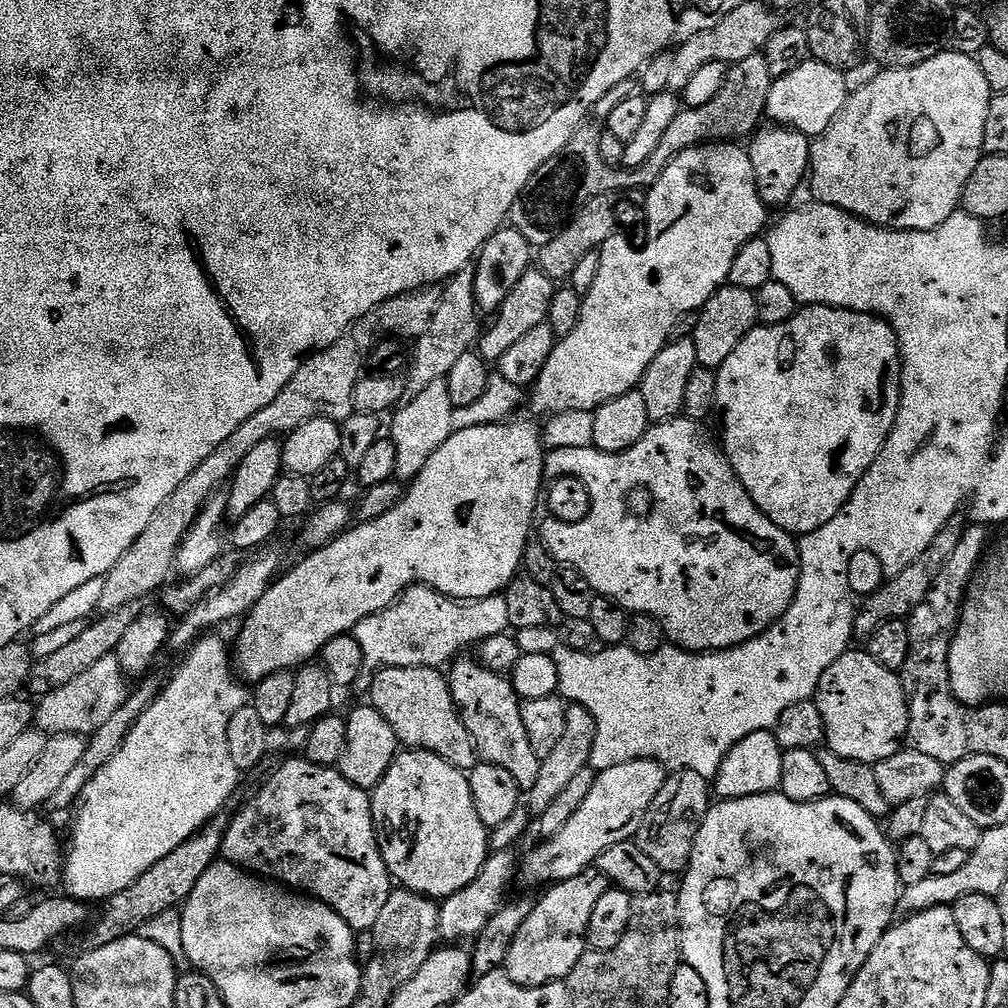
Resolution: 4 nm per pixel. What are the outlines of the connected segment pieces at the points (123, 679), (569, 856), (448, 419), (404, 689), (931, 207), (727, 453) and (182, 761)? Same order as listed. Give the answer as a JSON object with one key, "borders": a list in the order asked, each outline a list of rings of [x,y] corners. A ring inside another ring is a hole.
{"borders":[[[[116,655],[98,658],[90,670],[78,674],[74,682],[58,686],[52,692],[43,693],[34,708],[34,724],[39,731],[57,736],[58,734],[78,734],[85,738],[92,735],[114,715],[114,710],[130,691],[129,677],[122,670]]],[[[656,760],[626,762],[622,766],[614,766],[610,770],[599,773],[594,786],[590,786],[590,794],[586,794],[586,802],[582,802],[578,810],[574,810],[570,820],[550,839],[537,843],[537,848],[525,860],[523,857],[518,868],[519,875],[521,877],[524,875],[524,880],[528,884],[548,886],[553,882],[574,878],[578,874],[589,871],[602,854],[602,850],[606,850],[606,846],[618,846],[618,842],[632,840],[635,837],[650,802],[654,802],[654,794],[662,790],[665,775],[664,765]]],[[[447,379],[434,380],[421,392],[411,397],[412,401],[401,403],[395,409],[392,420],[390,439],[397,451],[395,479],[400,482],[410,482],[430,462],[430,454],[442,446],[453,434],[450,390]]],[[[381,668],[373,676],[376,677],[372,680],[372,700],[370,700],[371,707],[376,708],[378,710],[378,714],[382,714],[382,718],[386,718],[386,722],[390,722],[390,730],[394,730],[396,739],[401,745],[407,746],[412,750],[438,754],[443,758],[443,760],[450,762],[456,768],[461,768],[466,774],[476,767],[478,763],[476,744],[470,738],[470,734],[466,730],[466,726],[460,717],[460,712],[456,709],[456,703],[452,697],[452,691],[450,690],[450,686],[448,685],[448,681],[443,671],[434,668]]],[[[943,50],[929,60],[921,59],[919,62],[909,63],[907,66],[888,66],[877,71],[876,77],[866,86],[855,89],[844,102],[844,107],[834,118],[832,125],[815,137],[812,146],[812,163],[810,165],[810,184],[817,201],[822,204],[833,204],[872,224],[879,224],[882,228],[899,228],[905,231],[924,231],[937,228],[960,208],[960,194],[968,180],[968,173],[974,163],[972,151],[981,147],[984,138],[984,119],[988,109],[990,89],[982,70],[978,70],[975,59],[961,52]]],[[[813,304],[801,307],[792,313],[788,319],[777,324],[760,324],[738,342],[738,346],[722,362],[722,366],[715,369],[716,374],[716,408],[720,420],[724,423],[724,440],[722,447],[724,456],[730,462],[734,474],[746,486],[750,498],[782,530],[792,533],[793,537],[811,537],[819,528],[826,526],[830,518],[834,518],[844,509],[844,503],[852,497],[856,483],[864,477],[864,473],[876,456],[880,453],[892,431],[892,422],[896,419],[896,407],[900,404],[900,347],[896,341],[894,330],[887,320],[872,315],[871,312],[855,312],[849,308],[831,308],[825,304]]],[[[216,634],[201,635],[187,649],[186,655],[172,681],[161,687],[152,705],[126,734],[114,758],[94,774],[80,795],[75,809],[76,825],[72,828],[72,849],[69,852],[67,849],[62,864],[62,888],[74,900],[103,902],[126,890],[130,882],[146,874],[150,866],[166,858],[166,854],[219,815],[240,784],[242,773],[234,766],[234,758],[230,758],[226,729],[238,710],[249,707],[249,689],[234,671],[229,645],[227,648]]]]}

